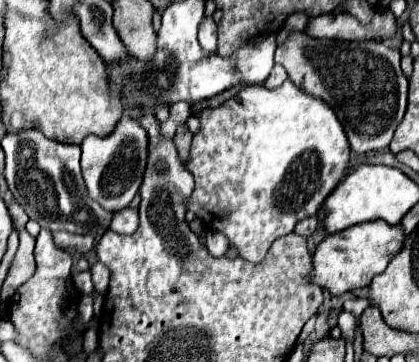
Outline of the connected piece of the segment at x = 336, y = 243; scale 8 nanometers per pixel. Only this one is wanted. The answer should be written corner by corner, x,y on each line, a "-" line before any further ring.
385,221
353,225
345,231
333,233
317,245
317,251
313,255
311,277
319,287
329,289
333,295
367,287
371,283
371,277
383,273
387,269
387,263
395,257
395,253
401,251
403,239
403,231
397,225
387,225

